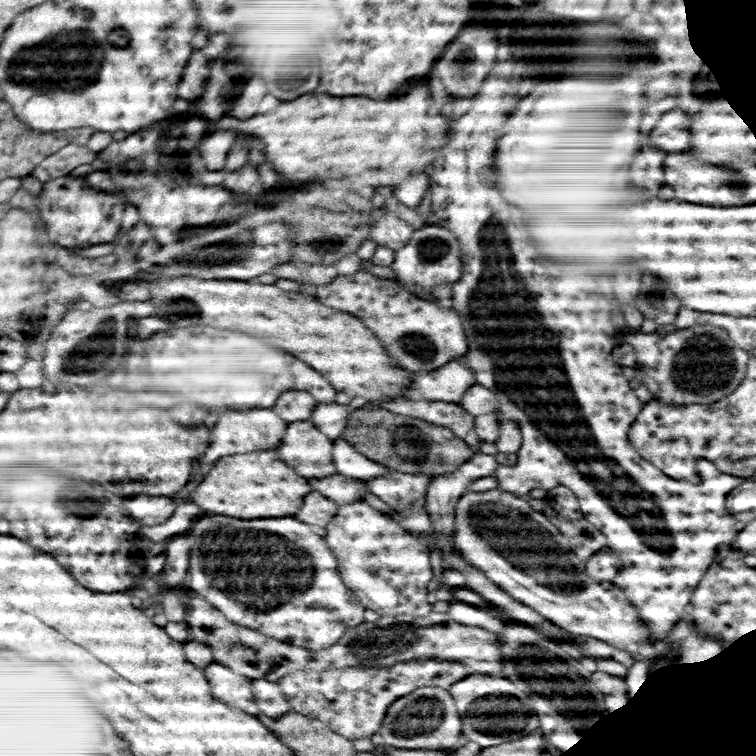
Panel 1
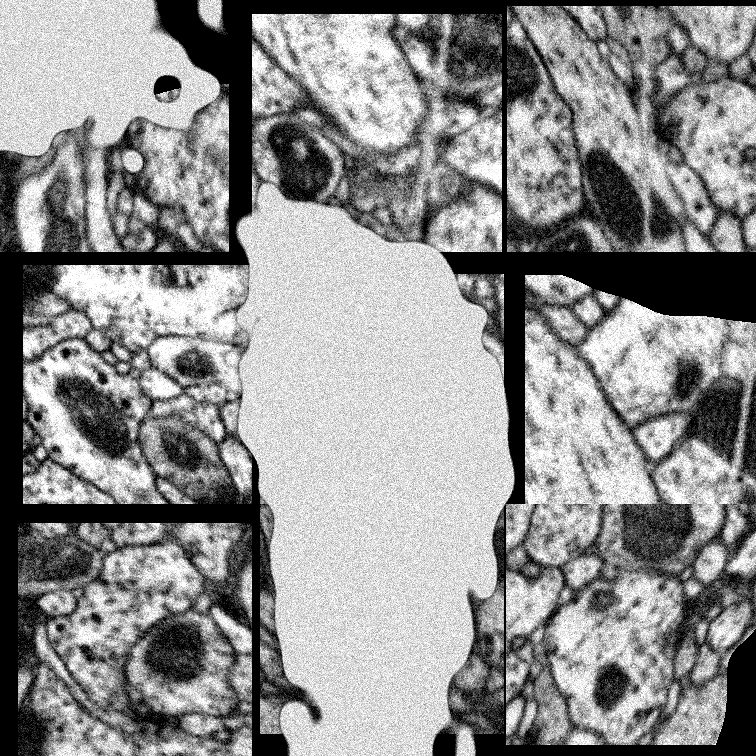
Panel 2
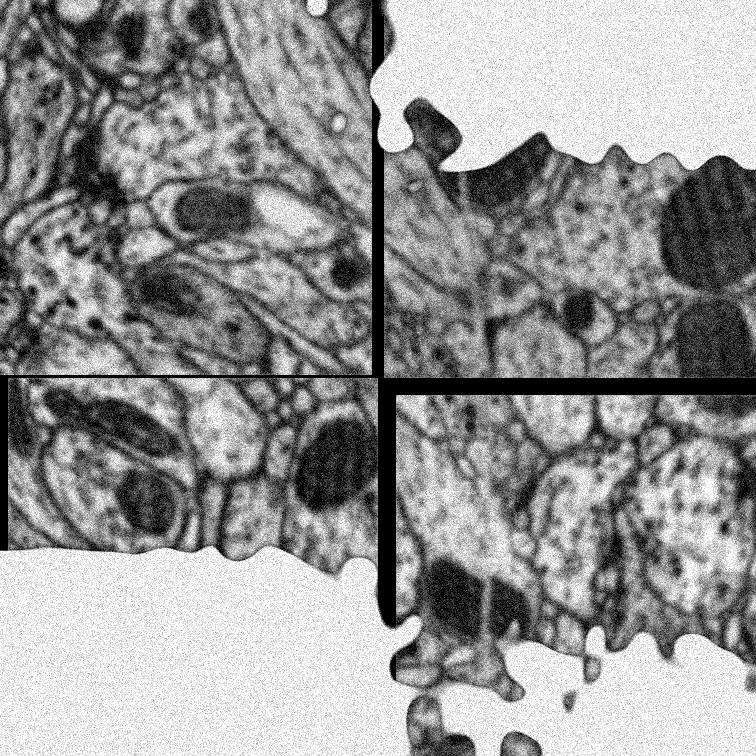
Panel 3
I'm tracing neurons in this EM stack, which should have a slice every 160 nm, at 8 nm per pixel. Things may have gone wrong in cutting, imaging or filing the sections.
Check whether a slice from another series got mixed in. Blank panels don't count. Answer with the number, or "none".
none

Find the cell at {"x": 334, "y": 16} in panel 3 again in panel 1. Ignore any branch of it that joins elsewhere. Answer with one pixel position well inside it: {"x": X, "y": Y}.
{"x": 672, "y": 133}

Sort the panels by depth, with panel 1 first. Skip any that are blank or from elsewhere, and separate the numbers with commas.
1, 2, 3

